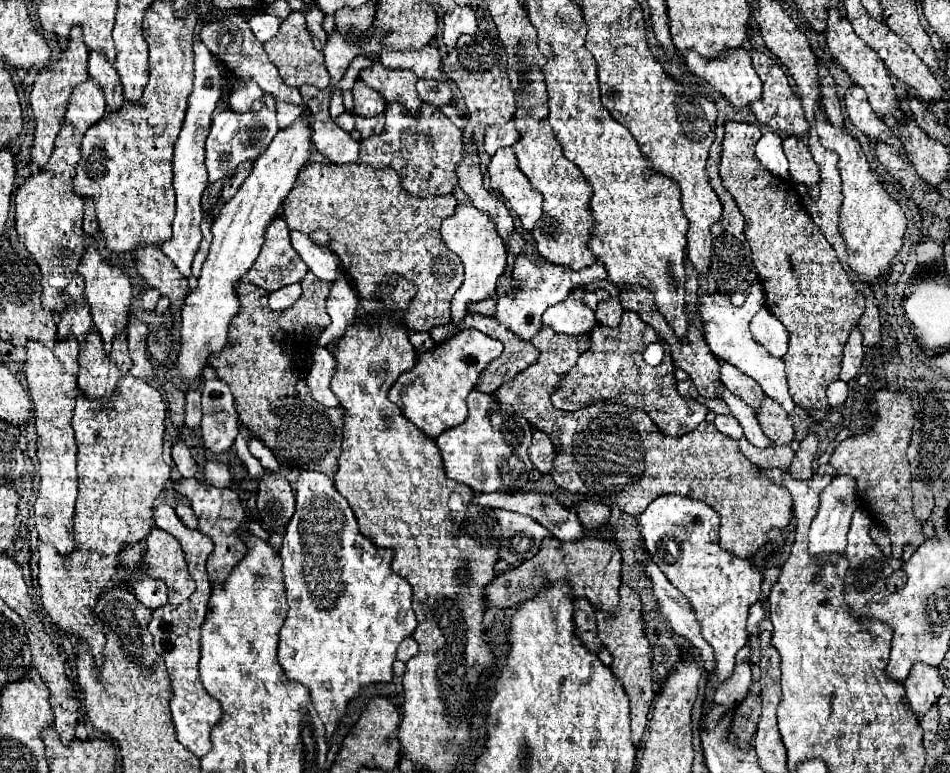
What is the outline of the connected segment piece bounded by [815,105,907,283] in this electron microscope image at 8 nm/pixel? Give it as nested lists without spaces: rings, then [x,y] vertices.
[[[821,105],[815,113],[819,141],[823,143],[823,147],[839,155],[839,173],[843,179],[843,209],[839,231],[847,245],[847,263],[863,281],[871,283],[891,267],[893,257],[899,253],[907,229],[907,219],[899,203],[889,197],[879,179],[873,175],[859,141],[849,131],[833,127]]]

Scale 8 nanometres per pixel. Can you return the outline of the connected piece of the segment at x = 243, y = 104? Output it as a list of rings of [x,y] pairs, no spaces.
[[[231,79],[231,89],[229,89],[229,105],[233,111],[237,113],[245,113],[251,109],[251,103],[255,99],[261,99],[263,91],[259,89],[259,85],[255,81],[247,81],[247,83],[239,83],[235,79]]]

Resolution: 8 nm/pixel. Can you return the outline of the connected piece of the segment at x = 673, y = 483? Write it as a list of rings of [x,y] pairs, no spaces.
[[[541,327],[539,333],[531,339],[533,345],[541,349],[541,357],[535,365],[521,371],[515,379],[503,383],[495,397],[499,403],[511,405],[517,413],[529,419],[529,423],[551,435],[549,439],[555,445],[555,459],[553,459],[553,481],[571,491],[571,493],[583,493],[597,499],[605,499],[607,503],[615,503],[621,511],[629,515],[639,515],[647,505],[663,495],[663,493],[679,493],[691,499],[705,501],[709,507],[713,507],[721,515],[721,545],[725,551],[737,555],[737,557],[753,557],[769,539],[767,531],[773,527],[783,529],[791,517],[791,493],[785,487],[779,487],[771,483],[769,477],[765,477],[759,467],[755,467],[739,449],[737,441],[719,433],[713,423],[699,423],[697,429],[683,437],[667,437],[663,435],[655,423],[647,417],[645,411],[637,411],[627,407],[619,399],[609,399],[601,403],[593,403],[587,409],[577,411],[559,411],[551,405],[551,393],[557,388],[561,379],[576,365],[583,351],[589,349],[591,341],[589,335],[565,335],[551,331],[551,327]]]

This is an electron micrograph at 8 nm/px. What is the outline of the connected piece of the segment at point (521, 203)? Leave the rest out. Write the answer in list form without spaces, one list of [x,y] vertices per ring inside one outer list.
[[[503,147],[491,157],[489,177],[491,177],[491,187],[507,199],[511,211],[517,213],[523,227],[531,231],[537,219],[541,217],[543,195],[531,187],[529,179],[517,167],[517,157],[513,153],[513,147]]]

